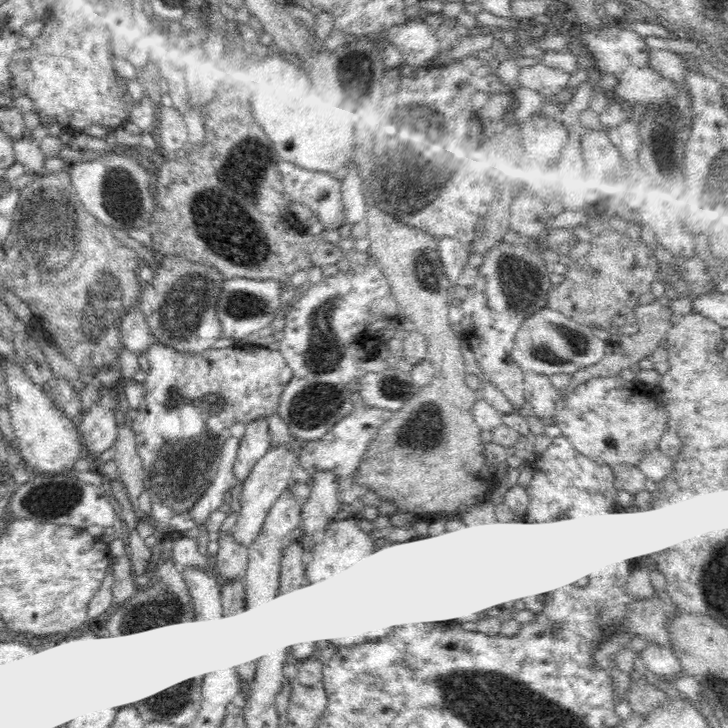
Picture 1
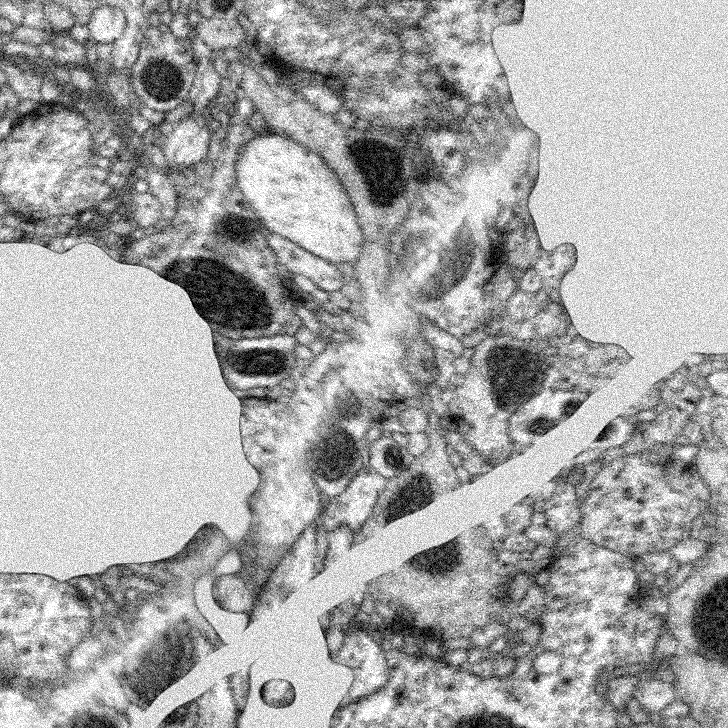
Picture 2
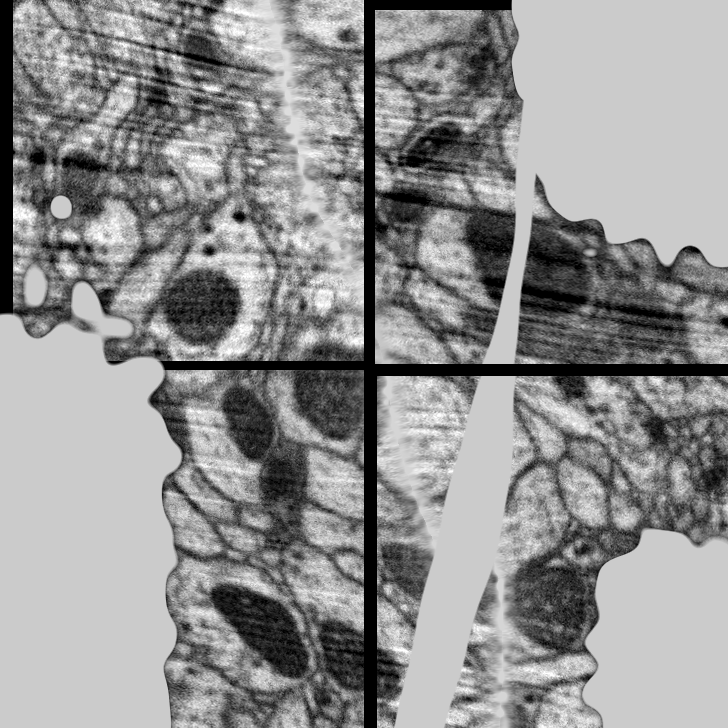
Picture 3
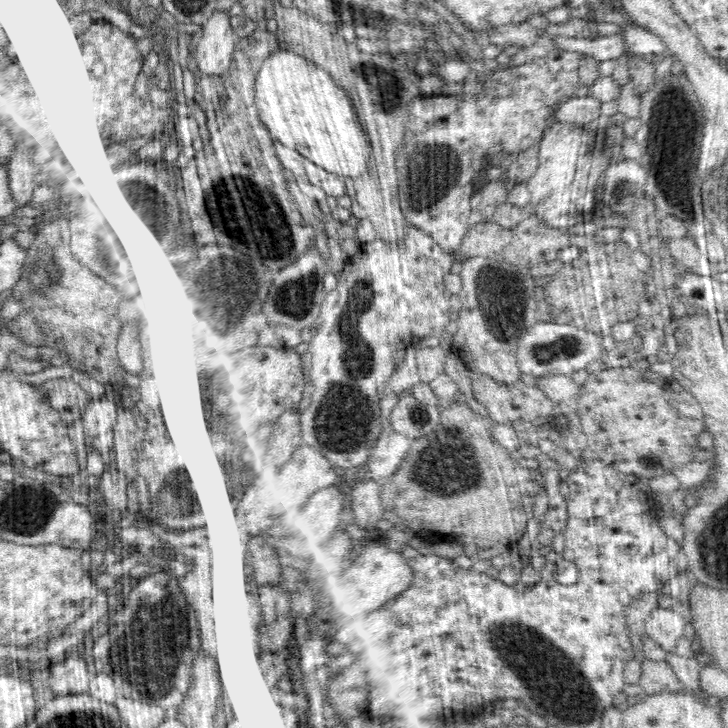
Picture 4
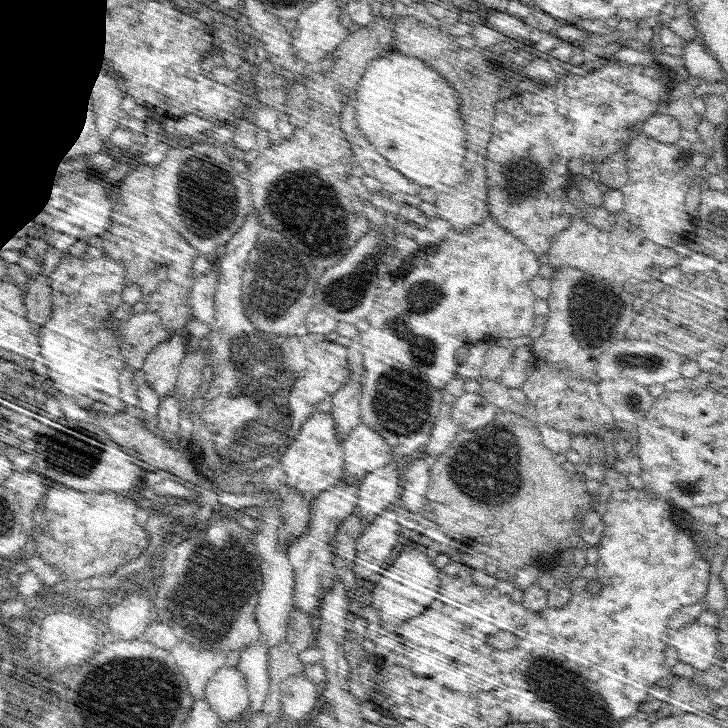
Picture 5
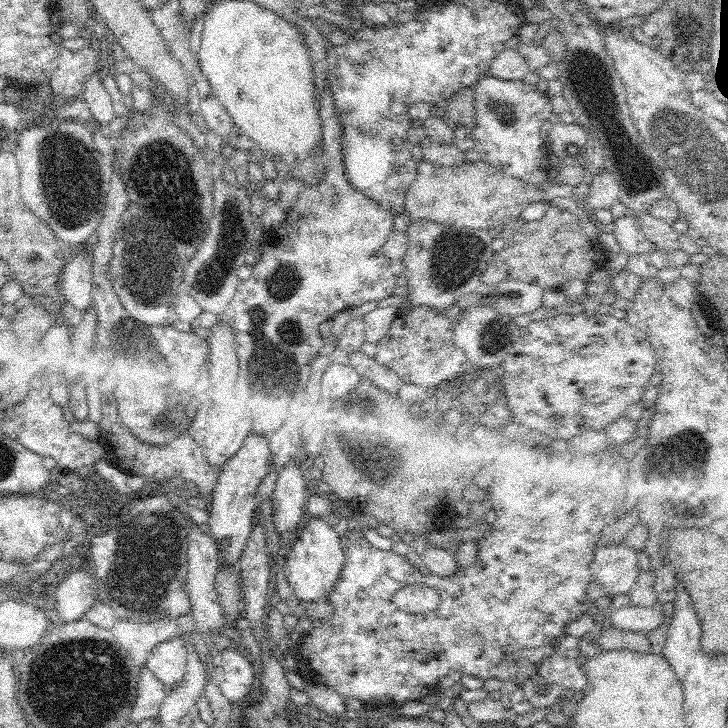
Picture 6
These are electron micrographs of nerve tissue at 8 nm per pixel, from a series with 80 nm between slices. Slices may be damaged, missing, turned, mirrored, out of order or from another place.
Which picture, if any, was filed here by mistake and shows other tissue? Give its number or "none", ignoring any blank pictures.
3

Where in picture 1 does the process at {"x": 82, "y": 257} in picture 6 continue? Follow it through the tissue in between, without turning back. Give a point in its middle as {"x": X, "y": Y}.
{"x": 136, "y": 337}

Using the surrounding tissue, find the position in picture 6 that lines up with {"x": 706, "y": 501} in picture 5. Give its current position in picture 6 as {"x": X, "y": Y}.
{"x": 587, "y": 424}

